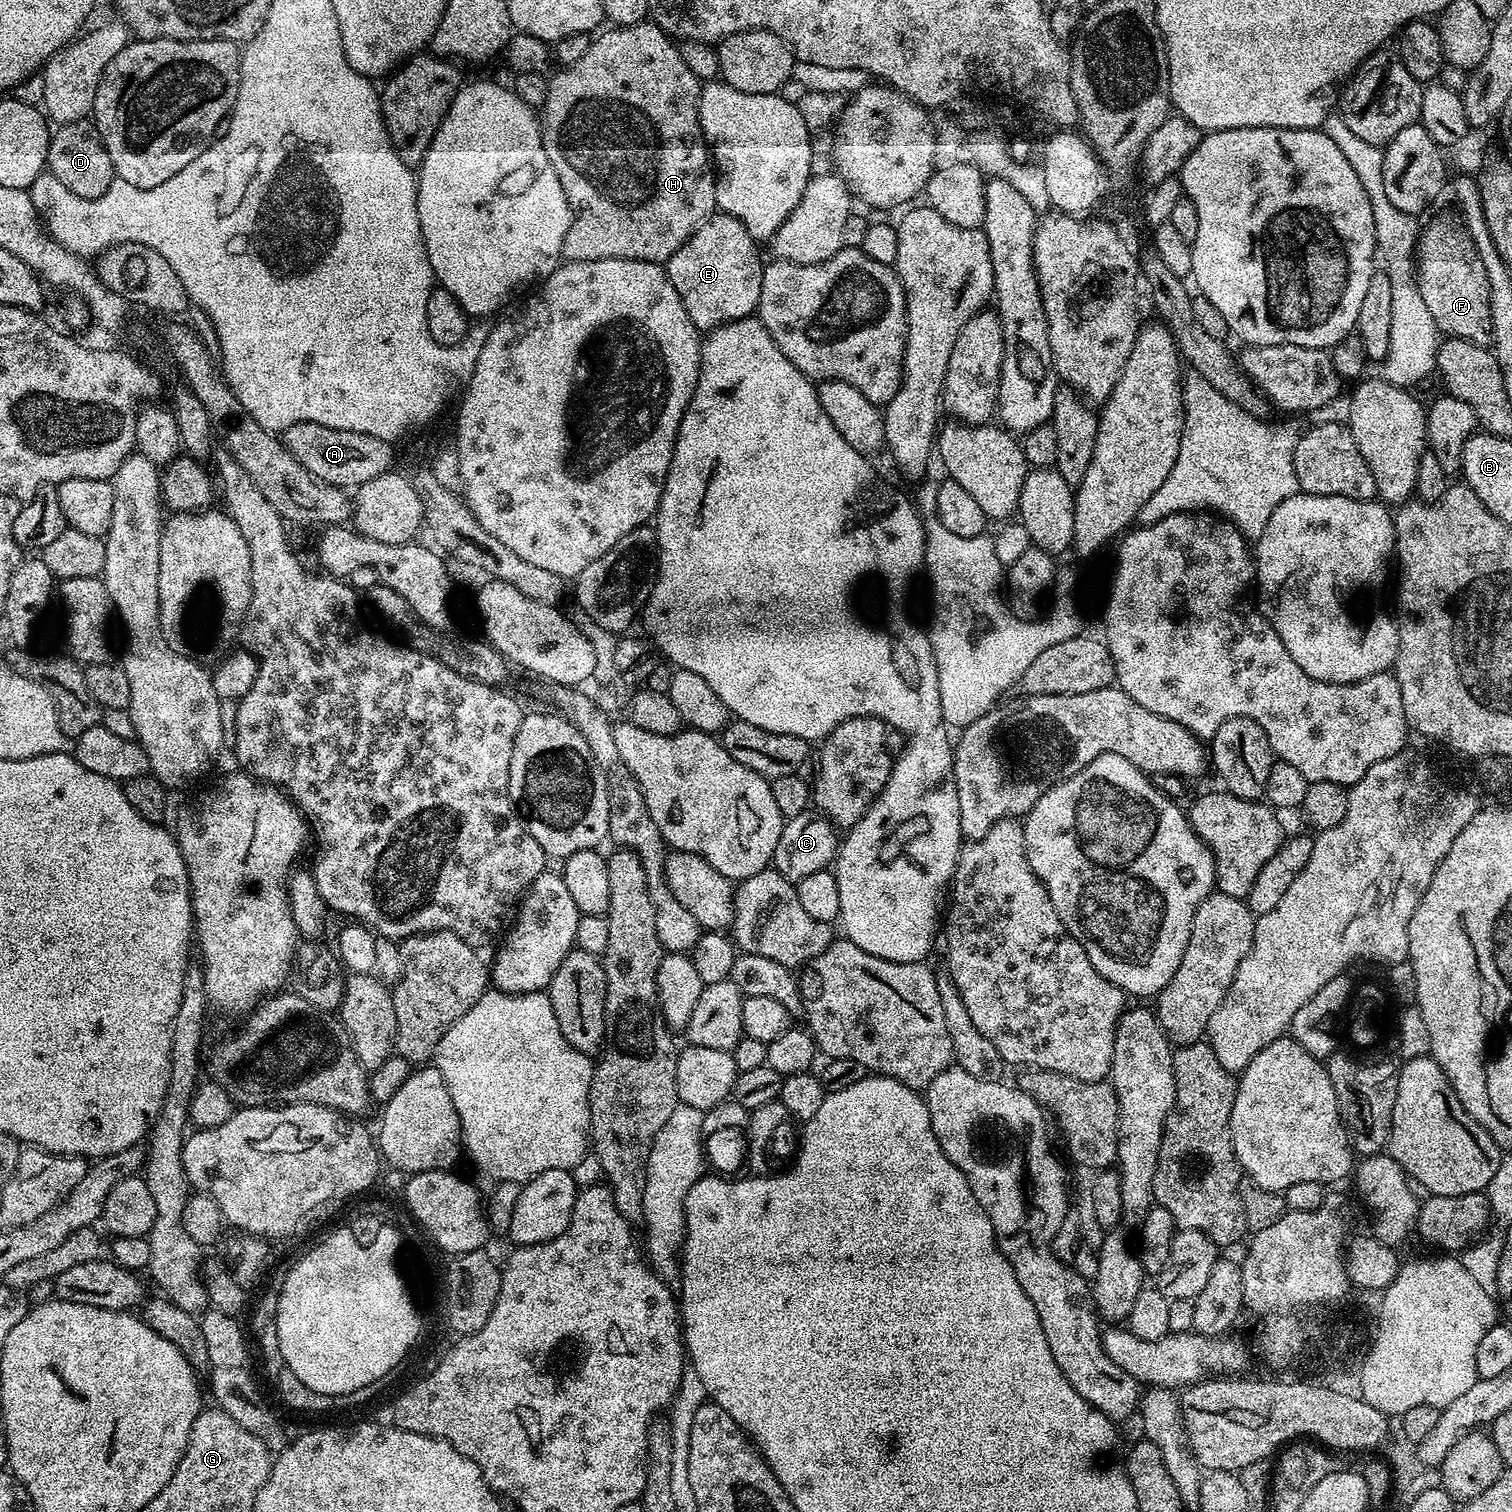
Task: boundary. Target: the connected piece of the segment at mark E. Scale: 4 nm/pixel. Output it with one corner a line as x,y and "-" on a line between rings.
713,214
667,260
666,271
670,282
674,282
674,290
678,290
678,298
682,298
682,306
686,306
686,314
690,314
690,322
694,322
697,330
711,330
721,322
751,317
759,309
765,261
760,260
760,252
756,248
759,248
758,241
742,222
738,222
738,218

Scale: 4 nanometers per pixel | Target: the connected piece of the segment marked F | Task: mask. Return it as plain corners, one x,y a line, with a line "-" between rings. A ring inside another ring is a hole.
1440,216
1430,221
1428,228
1419,229
1414,249
1414,283
1420,290
1422,302
1426,302
1426,310
1430,310
1437,329
1445,337
1457,340
1468,340
1468,334
1480,332
1486,316
1484,286
1478,284
1474,268
1466,260
1469,243
1470,248
1476,248
1463,227
1455,228
1446,217

